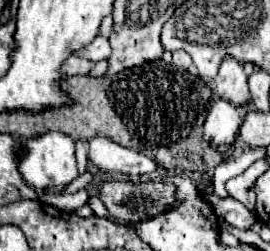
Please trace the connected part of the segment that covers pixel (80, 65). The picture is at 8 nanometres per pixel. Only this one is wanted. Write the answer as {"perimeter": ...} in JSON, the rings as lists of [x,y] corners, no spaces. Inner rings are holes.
{"perimeter":[[[69,56],[61,70],[67,76],[75,76],[75,74],[83,76],[83,74],[89,74],[93,66],[95,66],[95,62],[91,62],[91,60],[85,60],[85,58],[79,58],[79,56]]]}

